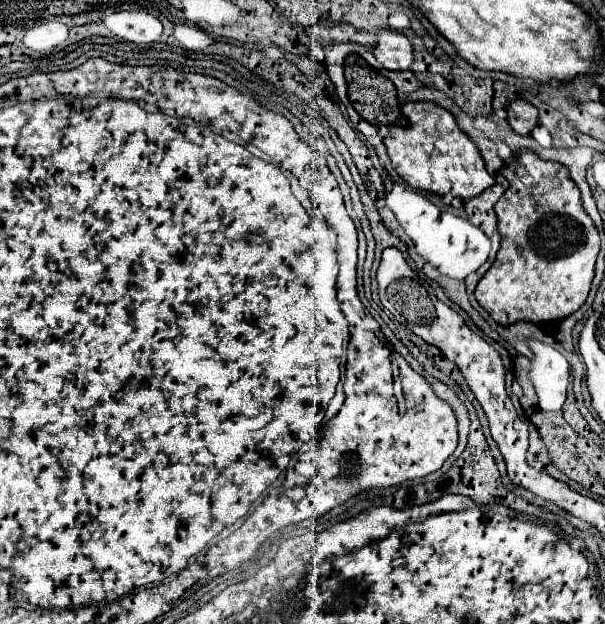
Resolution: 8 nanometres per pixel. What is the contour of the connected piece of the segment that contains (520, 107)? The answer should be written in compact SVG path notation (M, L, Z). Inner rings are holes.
M513 100L507 106L507 122L517 134L529 134L537 126L537 108L527 100Z

